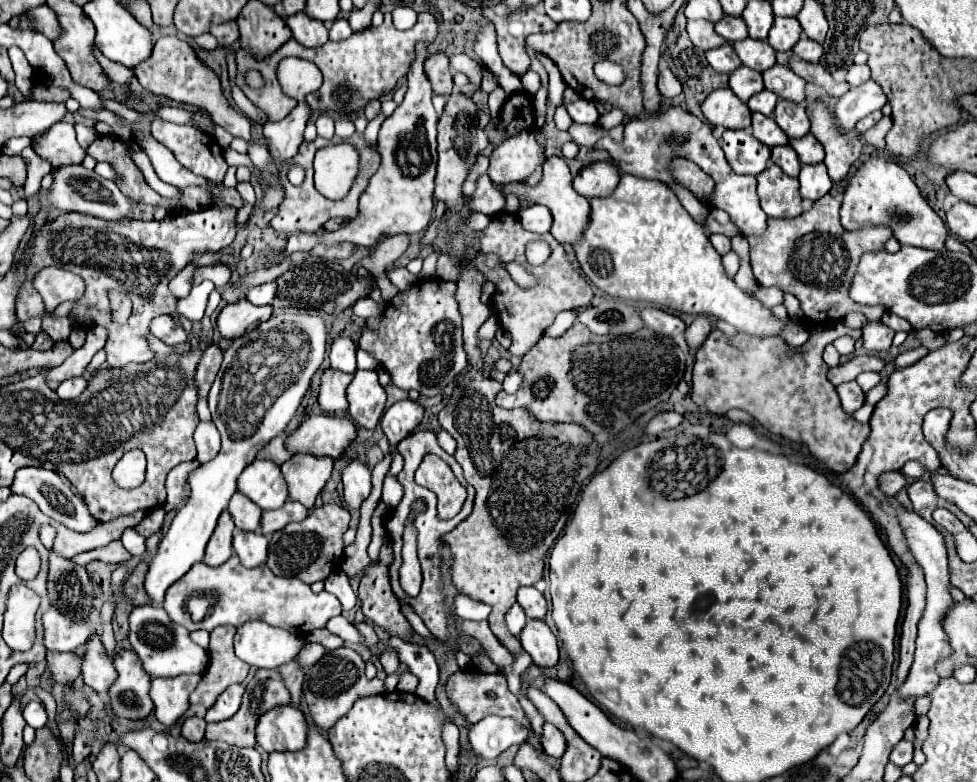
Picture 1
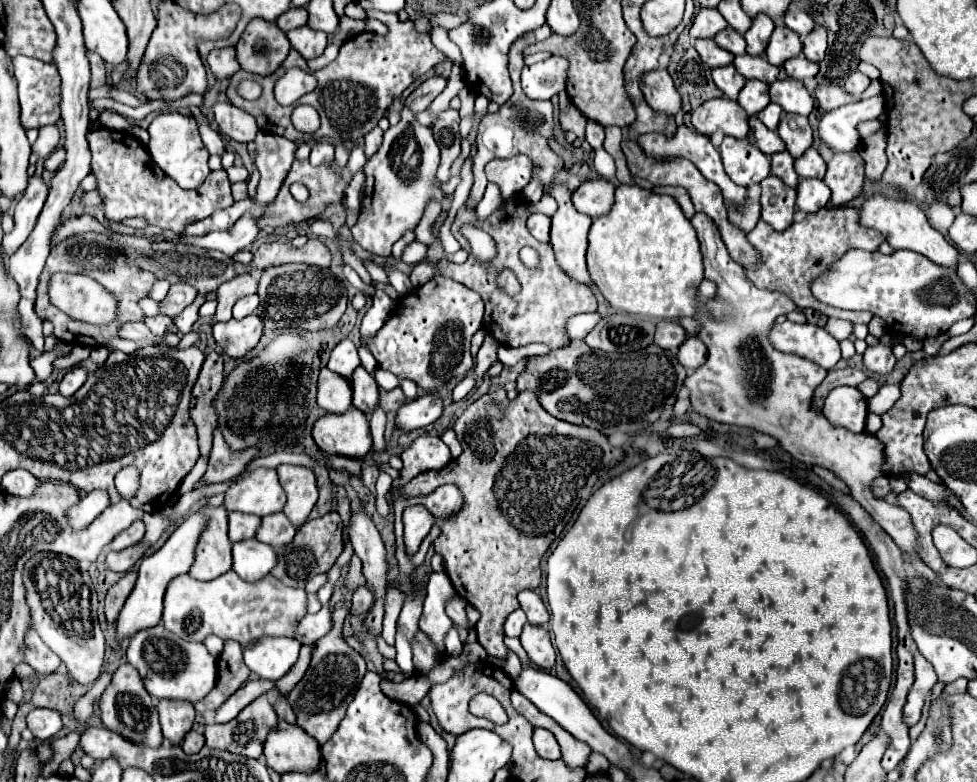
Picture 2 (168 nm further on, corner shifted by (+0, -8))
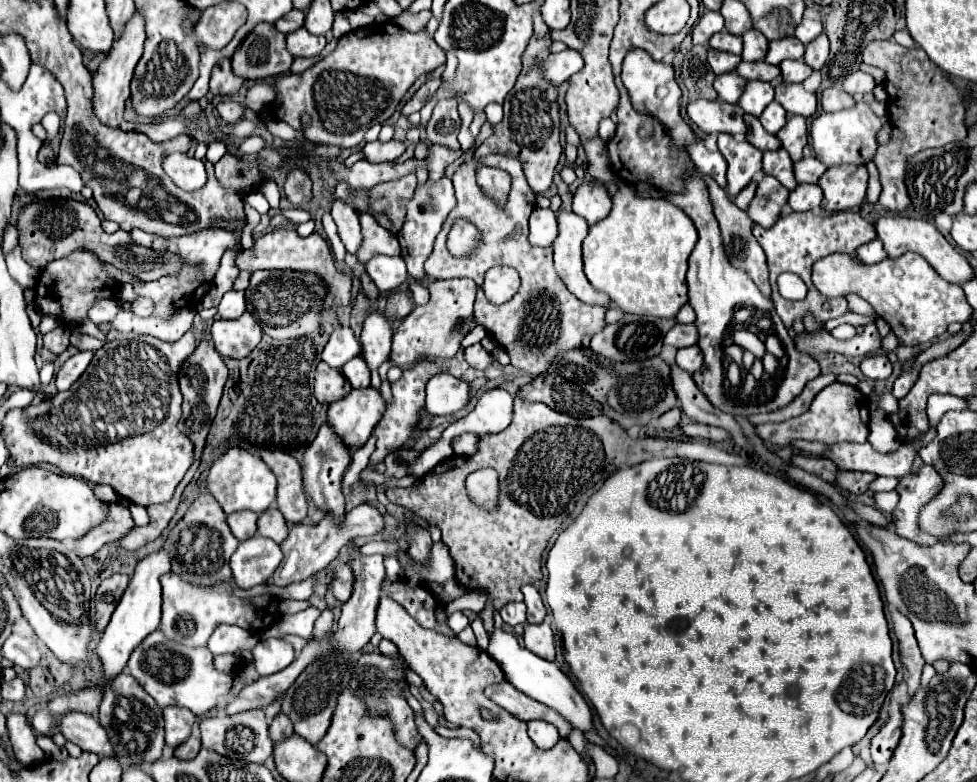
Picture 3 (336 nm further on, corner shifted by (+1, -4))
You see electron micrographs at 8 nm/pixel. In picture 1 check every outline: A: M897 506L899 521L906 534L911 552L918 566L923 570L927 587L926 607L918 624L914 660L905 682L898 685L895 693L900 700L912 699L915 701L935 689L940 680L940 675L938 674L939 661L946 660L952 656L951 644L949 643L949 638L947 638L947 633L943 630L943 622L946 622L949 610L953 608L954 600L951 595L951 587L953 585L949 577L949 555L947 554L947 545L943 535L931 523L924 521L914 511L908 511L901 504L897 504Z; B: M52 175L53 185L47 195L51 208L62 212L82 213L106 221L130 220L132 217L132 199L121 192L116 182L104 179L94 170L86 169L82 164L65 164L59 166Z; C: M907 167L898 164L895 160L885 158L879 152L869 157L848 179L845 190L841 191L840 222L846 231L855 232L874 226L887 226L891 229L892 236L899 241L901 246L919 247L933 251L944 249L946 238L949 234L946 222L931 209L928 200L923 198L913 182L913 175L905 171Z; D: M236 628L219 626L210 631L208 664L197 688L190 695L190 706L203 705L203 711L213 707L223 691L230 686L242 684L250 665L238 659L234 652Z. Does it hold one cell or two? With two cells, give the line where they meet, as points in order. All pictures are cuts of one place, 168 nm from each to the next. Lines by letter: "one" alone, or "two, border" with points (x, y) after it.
A: one
B: one
C: one
D: one

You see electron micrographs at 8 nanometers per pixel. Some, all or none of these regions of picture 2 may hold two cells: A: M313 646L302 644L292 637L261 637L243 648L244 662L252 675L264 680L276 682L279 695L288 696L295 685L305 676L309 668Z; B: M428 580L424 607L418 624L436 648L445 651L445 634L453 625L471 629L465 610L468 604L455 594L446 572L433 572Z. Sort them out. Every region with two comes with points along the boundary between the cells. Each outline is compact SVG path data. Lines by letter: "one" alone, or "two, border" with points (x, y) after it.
A: two, border (302, 644), (296, 661), (276, 682)
B: two, border (455, 595), (451, 596), (444, 604), (444, 611), (453, 624)

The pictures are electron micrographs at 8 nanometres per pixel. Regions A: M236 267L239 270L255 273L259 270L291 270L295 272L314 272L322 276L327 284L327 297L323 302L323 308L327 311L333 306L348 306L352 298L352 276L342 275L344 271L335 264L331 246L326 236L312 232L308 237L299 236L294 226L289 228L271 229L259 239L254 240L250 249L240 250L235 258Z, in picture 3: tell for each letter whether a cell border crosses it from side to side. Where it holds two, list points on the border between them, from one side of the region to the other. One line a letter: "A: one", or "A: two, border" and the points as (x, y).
A: one

